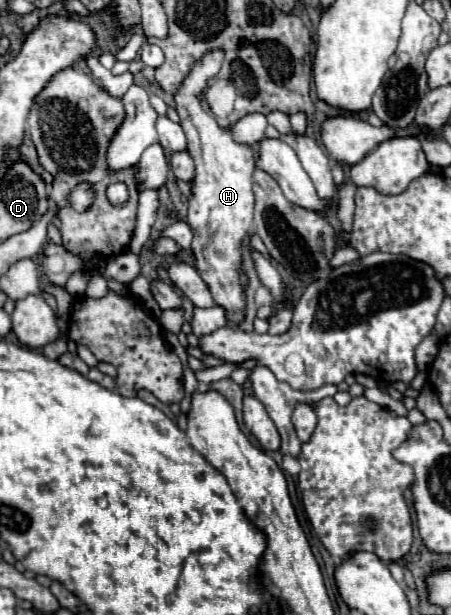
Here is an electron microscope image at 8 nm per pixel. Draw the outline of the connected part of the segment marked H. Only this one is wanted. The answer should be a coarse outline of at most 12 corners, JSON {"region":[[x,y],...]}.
{"region":[[223,52],[175,94],[197,176],[187,224],[197,270],[231,324],[245,312],[241,242],[253,224],[253,150],[199,94]]}

